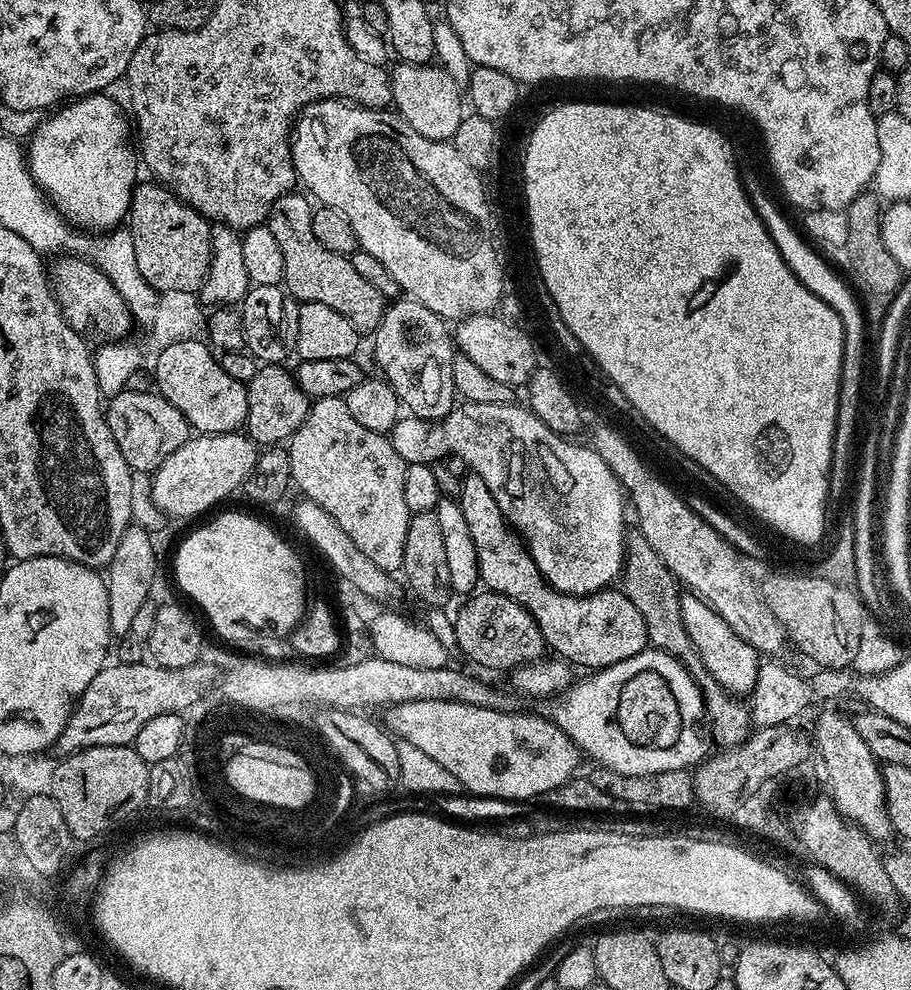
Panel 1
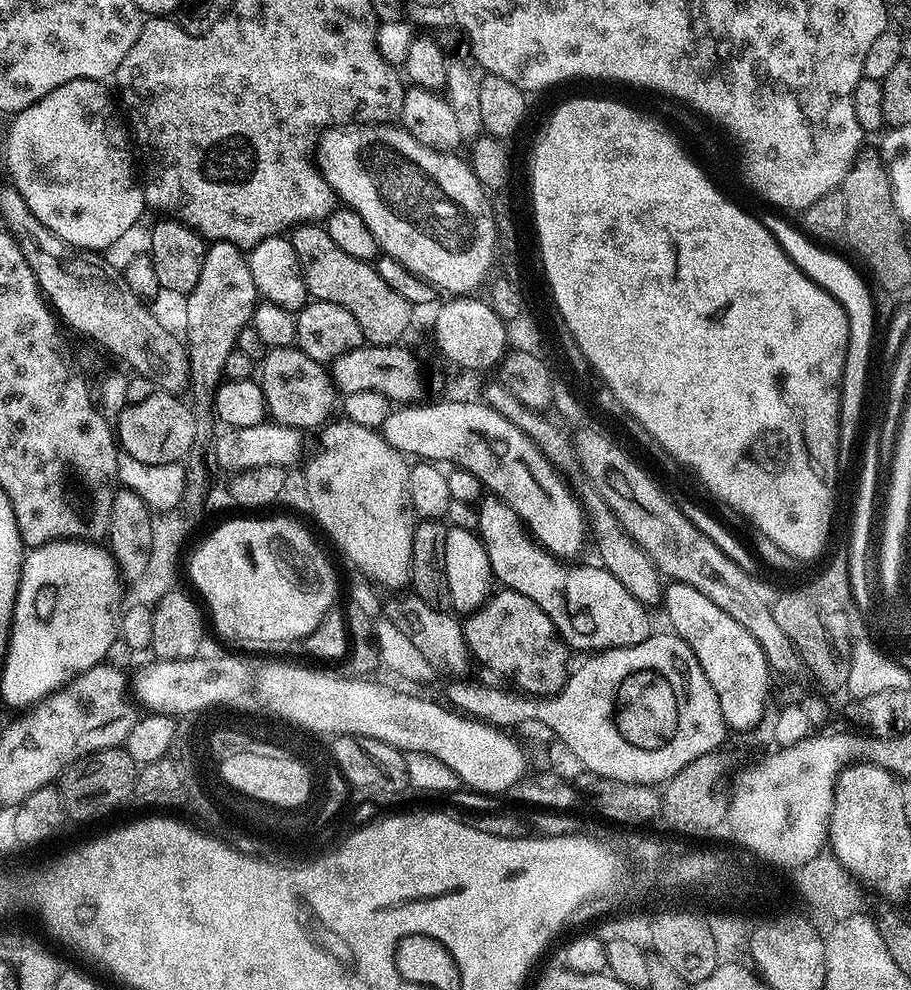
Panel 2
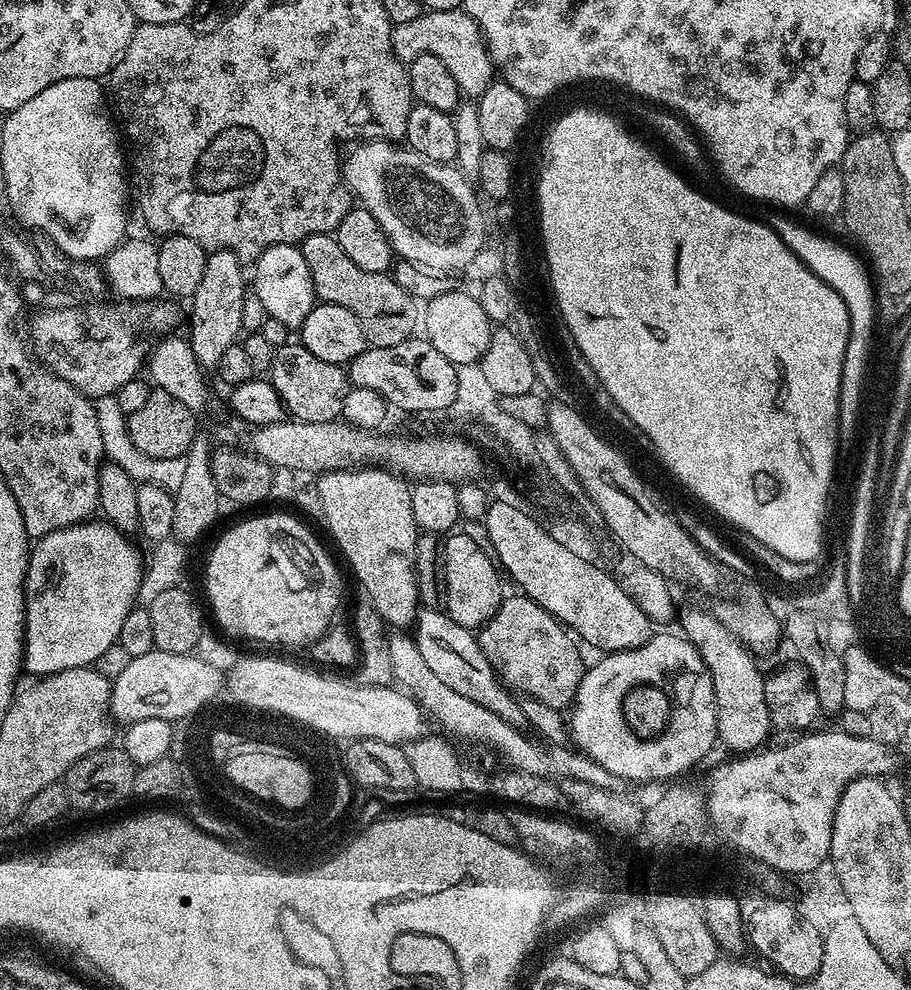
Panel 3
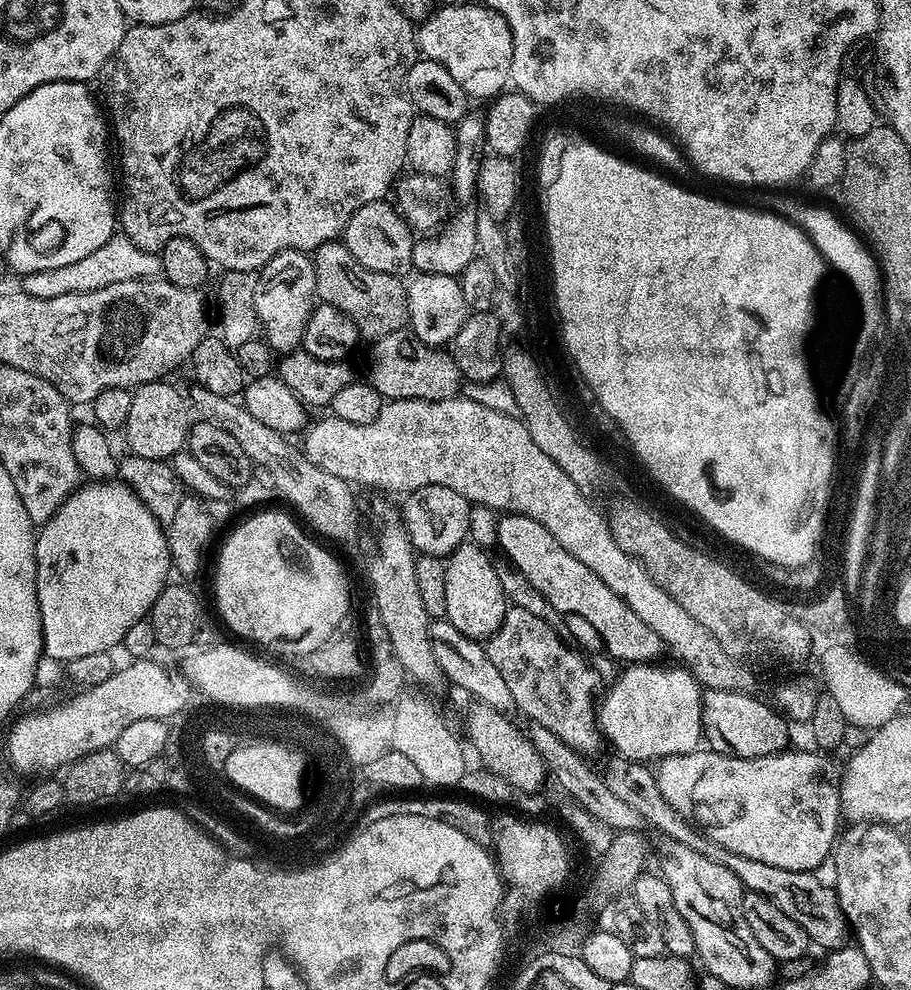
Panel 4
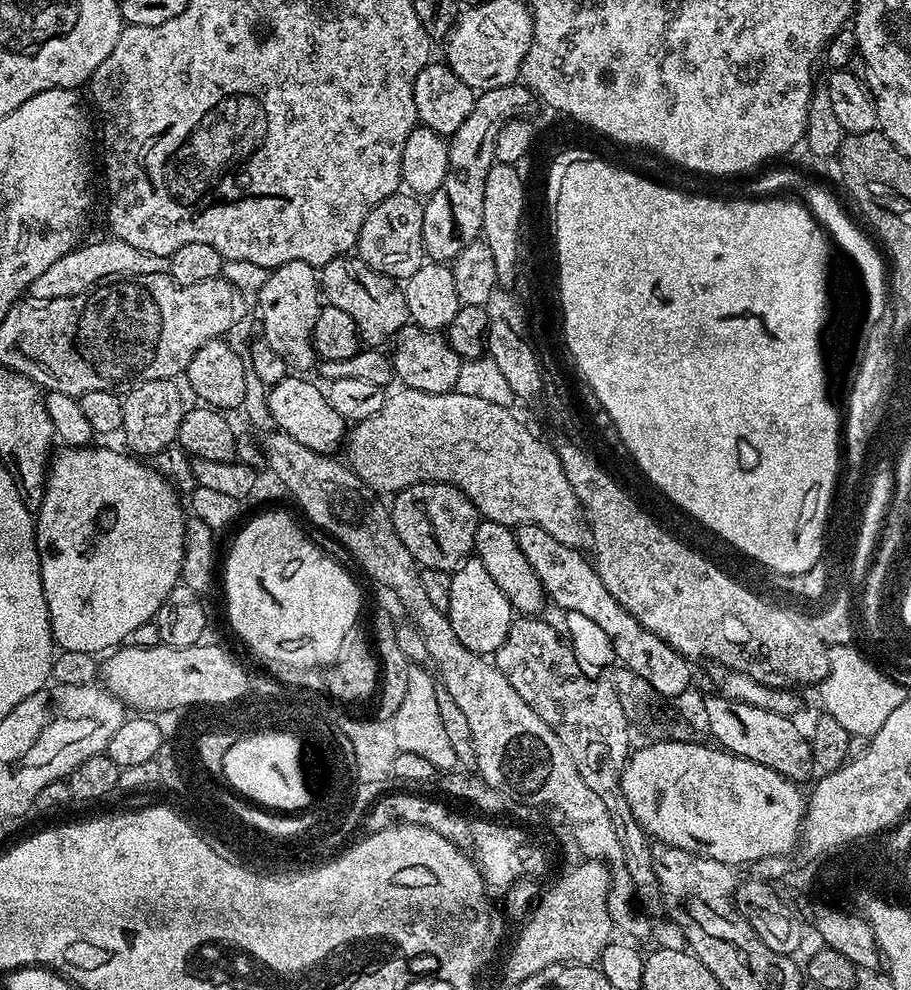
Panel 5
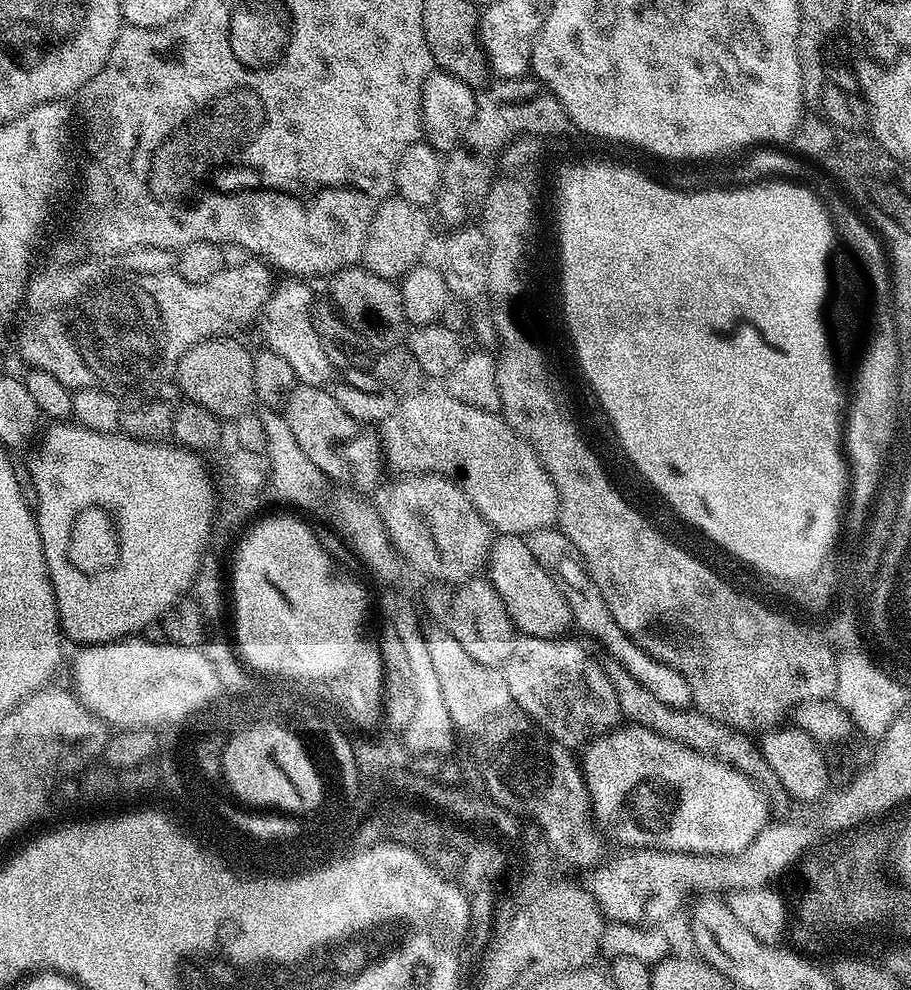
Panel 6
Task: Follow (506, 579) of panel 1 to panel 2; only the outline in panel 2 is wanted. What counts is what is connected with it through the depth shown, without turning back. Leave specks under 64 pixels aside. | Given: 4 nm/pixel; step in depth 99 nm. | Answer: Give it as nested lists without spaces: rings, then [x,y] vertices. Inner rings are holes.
[[[485,495],[479,501],[476,512],[478,516],[476,532],[480,541],[486,546],[493,577],[503,587],[518,594],[526,594],[530,602],[538,602],[538,606],[546,610],[546,618],[554,622],[558,634],[569,649],[576,651],[577,648],[578,651],[584,652],[580,654],[595,654],[606,648],[634,646],[652,635],[654,625],[648,617],[649,609],[640,604],[638,598],[634,598],[634,594],[630,594],[630,590],[626,590],[626,586],[622,586],[622,582],[618,582],[618,578],[614,578],[614,574],[607,572],[603,566],[575,568],[577,566],[575,563],[565,562],[550,555],[542,545],[532,539],[528,529],[518,518],[518,514],[514,514],[514,510],[510,510],[510,506],[506,506],[506,502],[502,502],[497,496]]]

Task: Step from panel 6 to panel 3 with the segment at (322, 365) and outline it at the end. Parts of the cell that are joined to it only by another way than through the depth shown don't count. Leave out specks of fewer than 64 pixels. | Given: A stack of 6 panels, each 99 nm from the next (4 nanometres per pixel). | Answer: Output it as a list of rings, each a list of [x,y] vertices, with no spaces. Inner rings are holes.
[[[294,244],[270,246],[254,262],[256,277],[251,277],[250,284],[256,287],[256,300],[265,317],[282,322],[289,330],[298,330],[306,322],[306,314],[316,307],[318,301],[314,282],[310,278],[310,266],[302,258],[299,247]]]

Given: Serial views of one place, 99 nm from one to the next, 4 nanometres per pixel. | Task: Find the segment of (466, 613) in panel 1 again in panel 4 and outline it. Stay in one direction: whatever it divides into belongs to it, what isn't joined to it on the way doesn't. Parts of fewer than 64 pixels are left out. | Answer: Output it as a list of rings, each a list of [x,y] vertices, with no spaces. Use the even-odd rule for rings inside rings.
[[[512,606],[502,618],[502,626],[498,626],[496,633],[486,641],[488,657],[490,662],[494,662],[498,674],[502,674],[502,679],[510,690],[510,698],[514,698],[516,703],[517,713],[529,716],[532,724],[546,726],[550,734],[558,734],[558,738],[562,738],[562,742],[566,742],[566,746],[576,752],[589,754],[588,752],[598,751],[600,744],[602,745],[602,733],[598,723],[598,692],[596,696],[596,687],[602,684],[602,677],[589,661],[587,664],[583,660],[584,656],[570,646],[563,635],[559,635],[561,633],[557,629],[548,626],[537,615]]]

